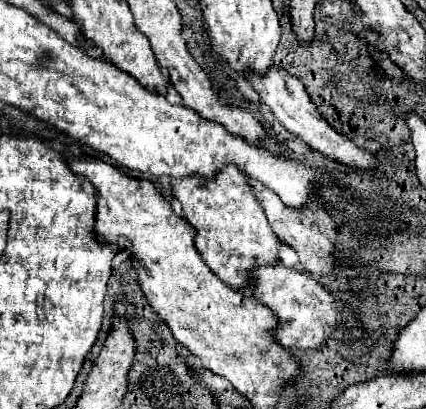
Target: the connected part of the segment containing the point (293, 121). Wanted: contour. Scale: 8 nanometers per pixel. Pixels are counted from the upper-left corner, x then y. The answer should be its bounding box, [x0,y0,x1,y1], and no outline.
[247,67,377,171]

